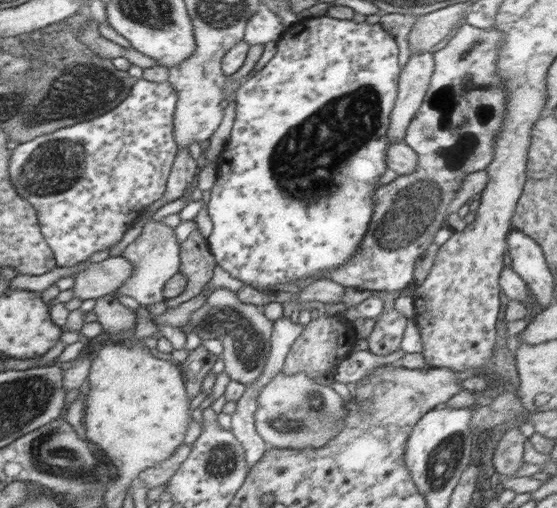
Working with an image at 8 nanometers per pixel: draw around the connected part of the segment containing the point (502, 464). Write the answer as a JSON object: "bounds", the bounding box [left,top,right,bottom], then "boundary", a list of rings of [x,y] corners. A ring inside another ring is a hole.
{"bounds":[492,427,524,477],"boundary":[[[511,427],[502,435],[493,453],[492,464],[500,476],[514,477],[523,464],[524,437],[518,428]]]}

